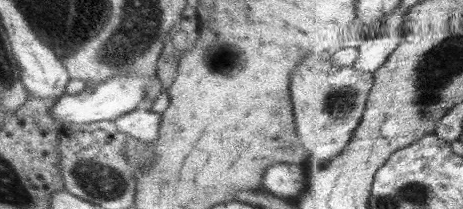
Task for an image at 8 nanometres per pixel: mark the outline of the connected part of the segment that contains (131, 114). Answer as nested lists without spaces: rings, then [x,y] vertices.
[[[142,106],[124,112],[111,121],[117,130],[124,132],[128,137],[150,143],[155,140],[160,115]]]

